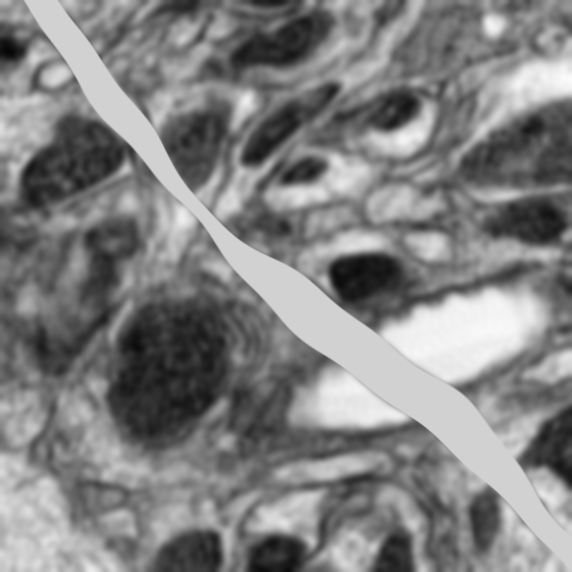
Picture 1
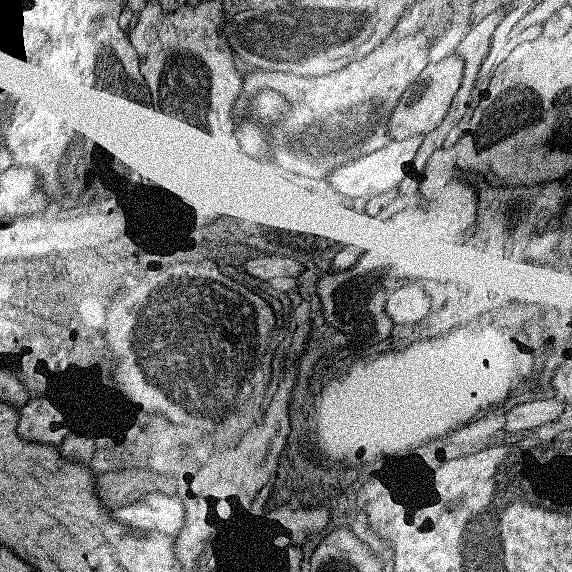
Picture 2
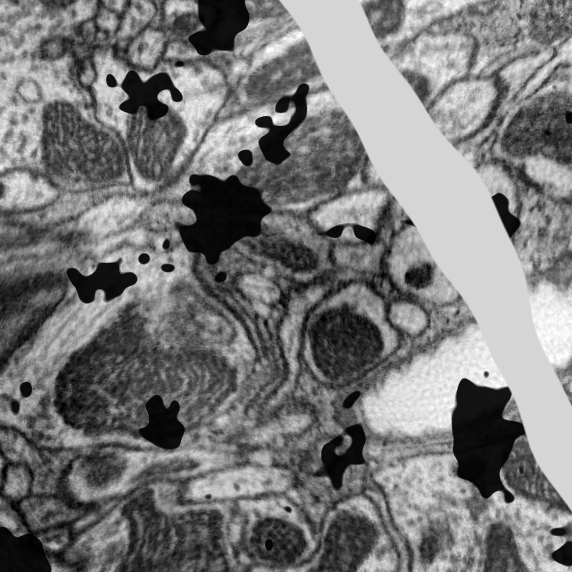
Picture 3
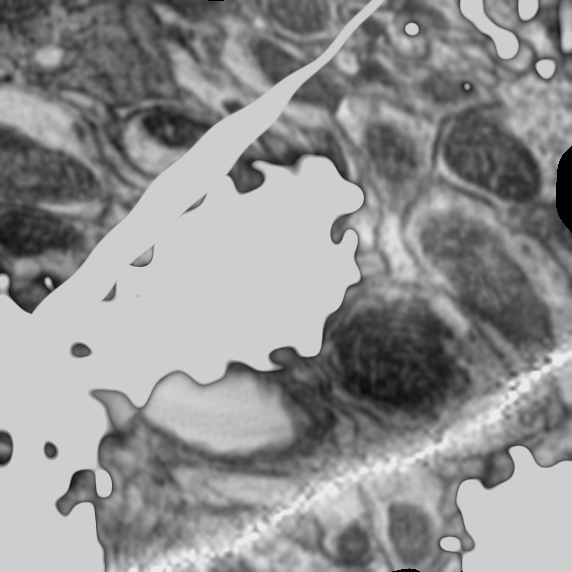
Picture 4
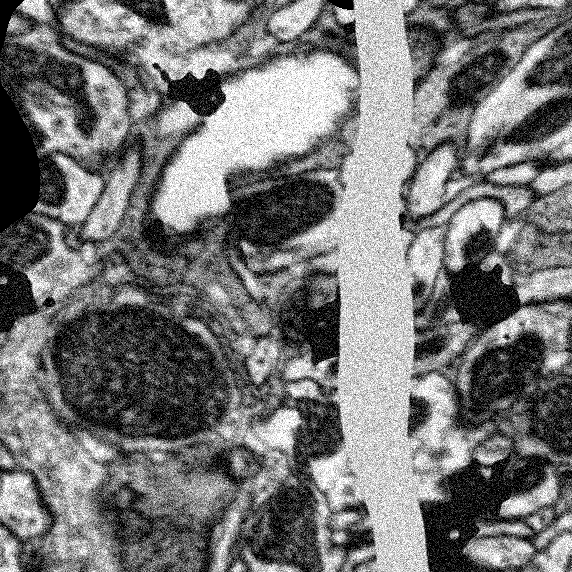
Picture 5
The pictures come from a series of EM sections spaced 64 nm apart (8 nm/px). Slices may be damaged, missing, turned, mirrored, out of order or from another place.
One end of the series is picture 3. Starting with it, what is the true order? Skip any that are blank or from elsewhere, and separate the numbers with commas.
3, 2, 5, 1, 4

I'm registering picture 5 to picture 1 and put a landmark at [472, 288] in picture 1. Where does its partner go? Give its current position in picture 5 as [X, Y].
[320, 138]

